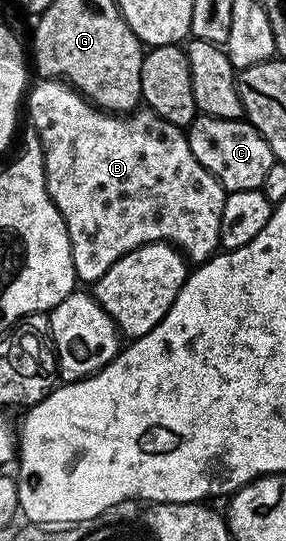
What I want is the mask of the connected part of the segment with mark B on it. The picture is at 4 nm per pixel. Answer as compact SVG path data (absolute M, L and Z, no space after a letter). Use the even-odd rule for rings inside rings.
M41 77L36 81L38 83L34 87L32 84L27 91L29 119L33 122L30 124L41 142L49 196L53 204L59 209L65 222L71 245L73 268L82 284L84 282L86 285L96 283L99 277L103 277L103 273L107 273L107 269L111 269L111 265L115 265L115 261L119 261L119 257L123 257L148 243L172 243L193 265L200 265L218 254L221 247L219 221L223 221L223 205L227 192L219 185L219 181L215 181L215 177L211 177L211 173L207 173L207 169L203 169L203 165L199 165L199 161L195 161L195 153L191 153L189 136L182 128L171 125L171 121L163 121L163 117L159 117L155 112L148 109L138 109L125 114L103 111L101 108L93 106L72 83L60 77L55 79Z

